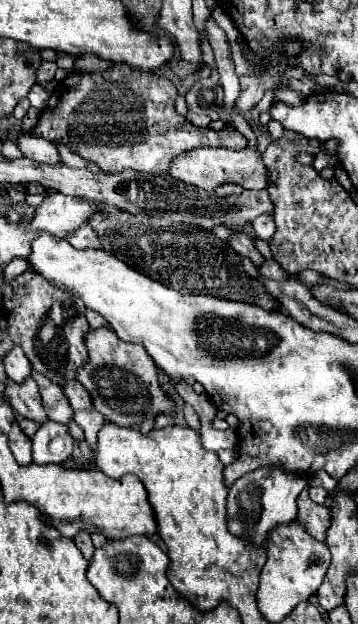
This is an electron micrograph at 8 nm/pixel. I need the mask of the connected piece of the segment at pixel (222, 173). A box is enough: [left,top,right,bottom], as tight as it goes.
[169,148,269,190]

